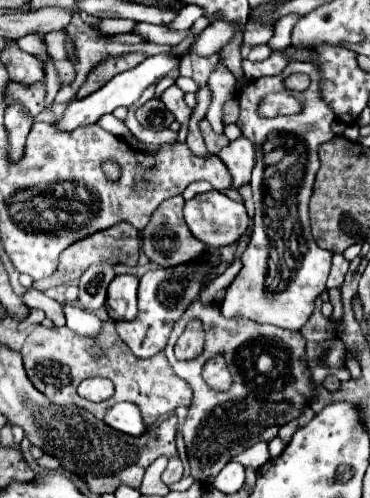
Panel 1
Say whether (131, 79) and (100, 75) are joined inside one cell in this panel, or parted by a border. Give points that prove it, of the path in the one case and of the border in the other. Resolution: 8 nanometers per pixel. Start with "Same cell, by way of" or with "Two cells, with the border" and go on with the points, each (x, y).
Two cells, with the border (77, 99), (88, 97), (90, 94), (97, 92), (114, 76), (126, 70), (136, 68), (147, 57)

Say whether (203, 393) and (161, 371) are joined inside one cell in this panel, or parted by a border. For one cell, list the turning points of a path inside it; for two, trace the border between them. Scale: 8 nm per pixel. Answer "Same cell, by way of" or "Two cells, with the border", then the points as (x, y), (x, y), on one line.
Two cells, with the border (164, 351), (174, 372), (182, 380), (185, 380), (192, 389), (193, 399), (191, 399), (190, 407), (188, 407)

